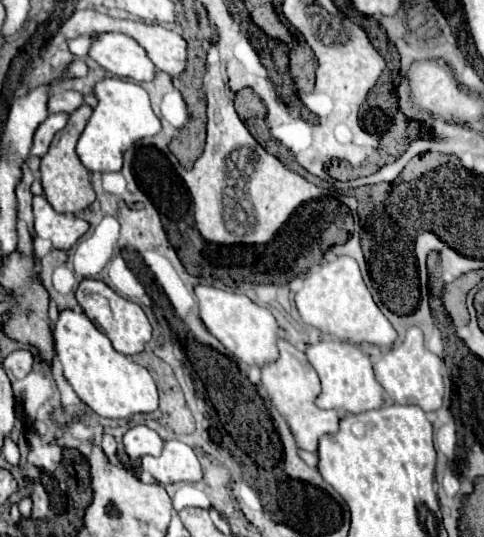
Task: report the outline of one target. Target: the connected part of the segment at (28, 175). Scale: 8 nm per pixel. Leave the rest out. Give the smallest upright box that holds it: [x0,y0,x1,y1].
[16,165,34,235]

